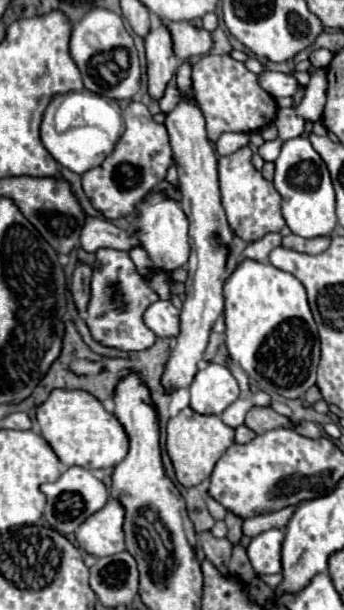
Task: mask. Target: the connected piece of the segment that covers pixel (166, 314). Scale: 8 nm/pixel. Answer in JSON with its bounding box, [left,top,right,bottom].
[144,300,180,338]

